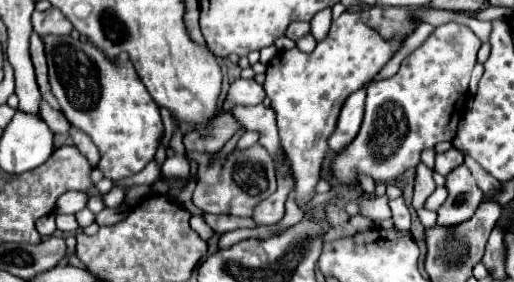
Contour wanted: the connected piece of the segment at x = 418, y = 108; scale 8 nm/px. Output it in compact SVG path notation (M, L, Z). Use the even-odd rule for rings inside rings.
M448 22L438 26L420 48L404 58L392 78L370 82L360 134L336 156L336 180L344 186L356 186L356 172L370 174L378 182L392 180L410 166L418 166L422 150L434 148L442 140L452 140L460 110L464 110L468 98L468 82L478 48L480 40L468 26Z

